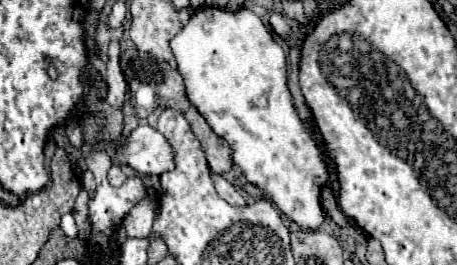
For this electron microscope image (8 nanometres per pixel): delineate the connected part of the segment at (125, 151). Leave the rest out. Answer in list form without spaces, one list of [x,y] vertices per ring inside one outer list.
[[[143,124],[131,136],[109,146],[109,154],[117,156],[121,164],[131,166],[137,174],[163,174],[175,168],[173,146],[165,136]]]

